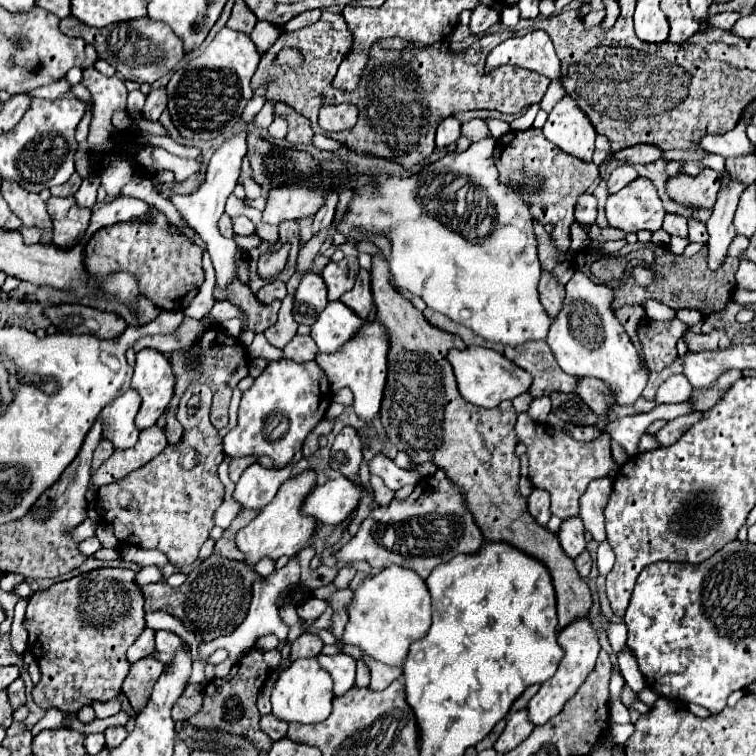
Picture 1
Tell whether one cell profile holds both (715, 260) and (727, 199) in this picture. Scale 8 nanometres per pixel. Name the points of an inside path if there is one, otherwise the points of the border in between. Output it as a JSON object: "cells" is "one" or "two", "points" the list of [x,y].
{"cells":"one","points":[[716,228]]}

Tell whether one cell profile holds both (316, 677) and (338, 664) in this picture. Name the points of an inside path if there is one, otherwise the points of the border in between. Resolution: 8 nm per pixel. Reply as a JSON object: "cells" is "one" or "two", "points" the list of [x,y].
{"cells":"two","points":[[315,658],[319,662],[319,665],[323,669],[325,669],[325,671],[332,677],[332,690],[334,693],[334,697]]}

